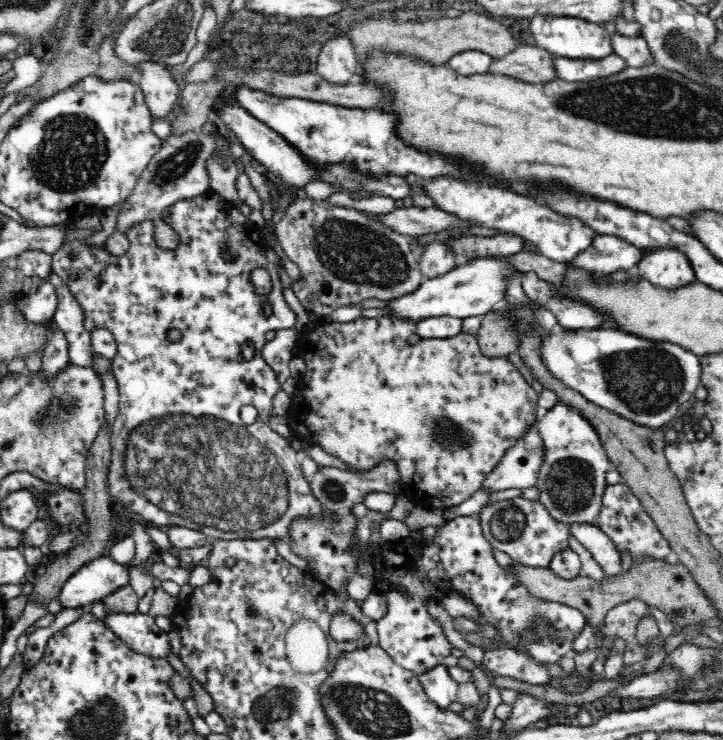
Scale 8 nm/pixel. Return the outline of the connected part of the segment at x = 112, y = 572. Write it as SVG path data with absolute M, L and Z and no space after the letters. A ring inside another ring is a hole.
M110 555L99 556L82 565L62 584L56 599L61 608L91 604L129 583L128 567L116 563Z

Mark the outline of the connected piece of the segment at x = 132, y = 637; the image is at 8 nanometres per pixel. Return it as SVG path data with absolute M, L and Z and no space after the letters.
M110 610L98 621L136 652L166 657L171 650L166 624L150 613Z

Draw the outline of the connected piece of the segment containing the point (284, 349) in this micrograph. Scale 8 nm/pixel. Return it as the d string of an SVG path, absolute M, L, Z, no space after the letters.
M293 327L276 331L276 337L268 341L264 347L264 358L278 372L278 378L283 383L289 377L288 363L294 356L294 348L301 341L301 334Z

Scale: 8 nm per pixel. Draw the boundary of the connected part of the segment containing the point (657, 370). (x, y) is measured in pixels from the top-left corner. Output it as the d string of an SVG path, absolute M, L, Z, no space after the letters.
M599 328L595 329L579 329L578 331L563 331L556 329L551 335L545 336L545 343L543 352L545 356L546 364L549 364L549 369L558 377L561 378L566 384L569 384L572 388L577 388L584 396L588 397L592 402L598 403L600 406L613 410L616 414L622 415L628 420L633 420L636 424L644 424L646 426L653 426L654 428L664 427L664 425L671 419L678 419L681 415L681 410L678 408L682 402L690 400L696 392L696 386L700 386L702 380L702 373L704 364L702 359L692 352L686 352L674 344L662 344L662 342L654 342L631 336L624 332L620 332L616 329L603 330Z

